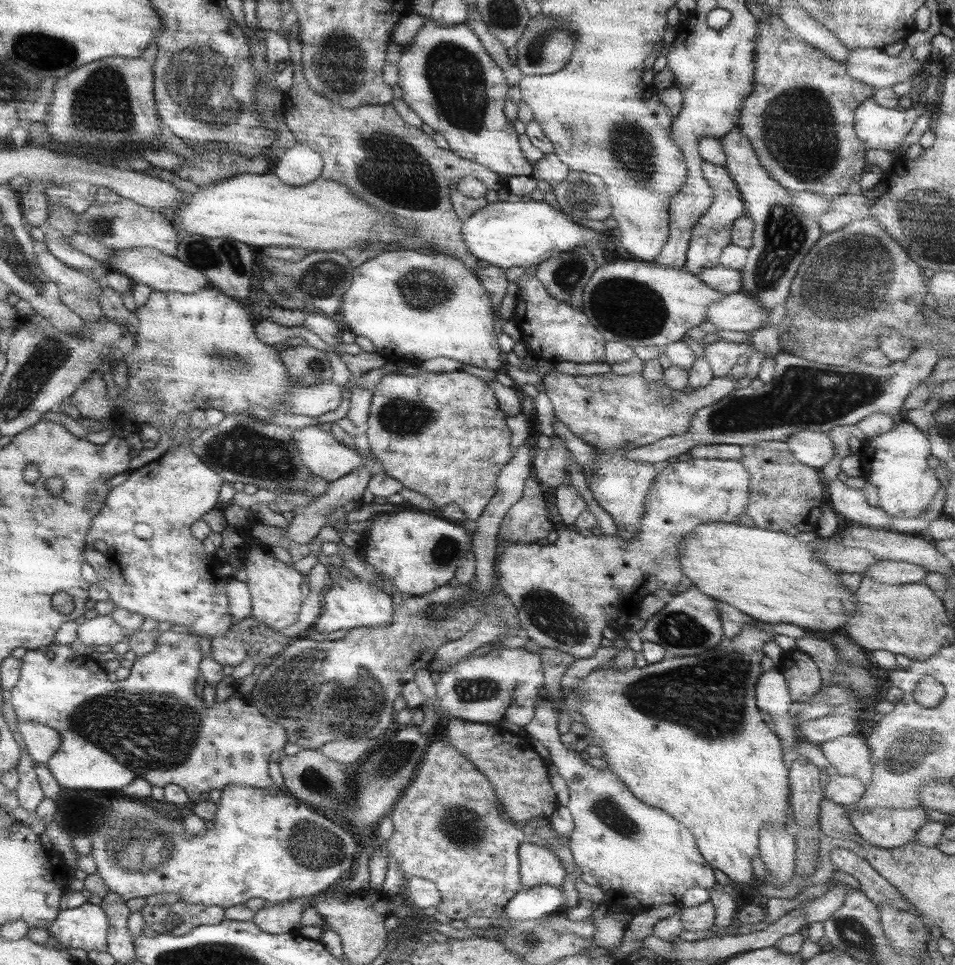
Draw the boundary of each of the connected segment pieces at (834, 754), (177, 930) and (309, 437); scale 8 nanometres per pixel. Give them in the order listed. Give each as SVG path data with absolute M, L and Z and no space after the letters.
M860 734L846 735L819 745L838 774L861 780L865 786L873 775L870 747Z
M182 900L170 904L147 903L140 913L153 934L188 934L197 926L217 925L225 919L224 907Z
M317 425L293 430L302 462L313 476L334 482L366 466L354 449L343 445L331 432L322 431Z

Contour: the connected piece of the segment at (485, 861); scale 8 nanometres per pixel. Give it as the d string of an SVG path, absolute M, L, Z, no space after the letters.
M432 741L423 754L423 758L419 763L412 782L403 792L403 796L399 799L390 811L389 818L393 822L393 832L390 838L384 841L384 848L387 849L388 858L392 857L398 862L398 868L402 870L406 877L418 877L434 882L440 893L440 902L435 906L438 912L442 912L451 918L451 920L465 920L468 916L482 916L482 918L500 918L503 917L504 907L506 903L523 889L520 873L519 873L519 854L518 849L522 843L528 842L528 837L522 829L515 827L502 814L499 808L498 799L494 795L494 789L490 781L482 774L463 754L460 754L448 741Z

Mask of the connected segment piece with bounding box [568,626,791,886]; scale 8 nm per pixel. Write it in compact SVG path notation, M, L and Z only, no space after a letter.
M747 626L739 631L732 638L724 638L723 641L711 650L700 655L668 658L655 664L648 664L644 668L616 669L615 666L608 666L608 669L594 670L586 678L583 678L568 693L576 692L582 697L580 709L578 710L584 718L584 724L591 730L591 733L584 735L587 739L592 739L593 744L604 752L604 760L608 763L607 770L612 771L622 779L632 794L648 804L648 806L658 807L666 811L672 818L675 818L682 826L688 829L695 838L696 846L706 862L714 869L724 872L730 880L744 884L744 886L756 885L757 878L752 871L752 860L759 852L759 832L763 826L773 826L774 828L786 827L786 820L789 815L788 806L791 795L789 769L784 765L784 748L778 735L770 730L762 719L761 710L757 707L755 699L755 684L762 672L761 664L765 658L764 645L770 641L770 636L753 626Z

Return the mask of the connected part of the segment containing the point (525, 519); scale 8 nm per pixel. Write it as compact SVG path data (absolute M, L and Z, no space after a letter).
M534 474L525 482L522 498L515 502L499 529L498 549L506 543L530 545L546 539L553 529L548 520L548 510L544 501L545 487L539 483Z

